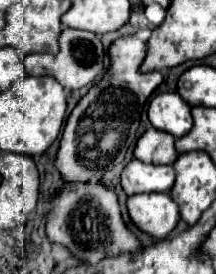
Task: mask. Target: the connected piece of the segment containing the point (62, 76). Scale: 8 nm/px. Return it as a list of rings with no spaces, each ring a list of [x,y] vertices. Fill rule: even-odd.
[[[64,28],[58,42],[60,42],[58,54],[28,54],[24,58],[26,72],[30,76],[54,76],[66,90],[78,90],[86,84],[96,82],[104,74],[106,52],[98,34],[86,32],[86,30]]]

